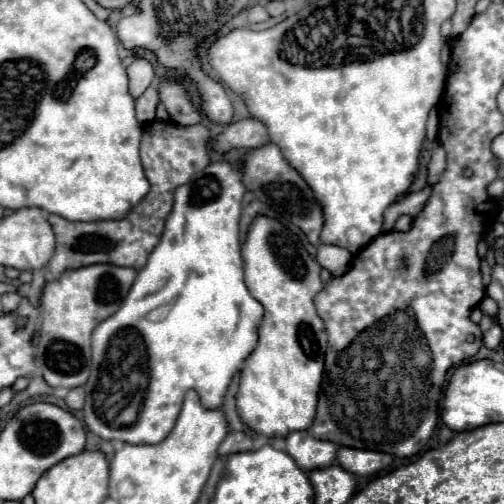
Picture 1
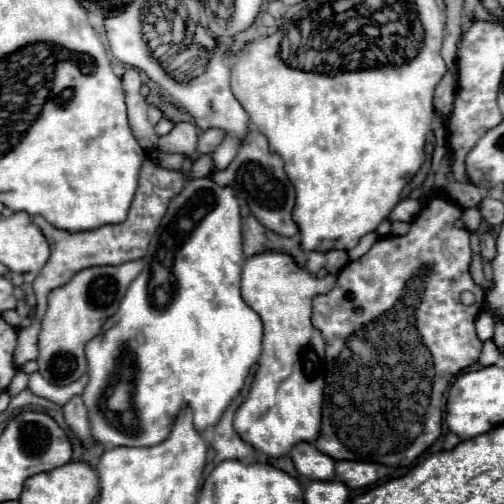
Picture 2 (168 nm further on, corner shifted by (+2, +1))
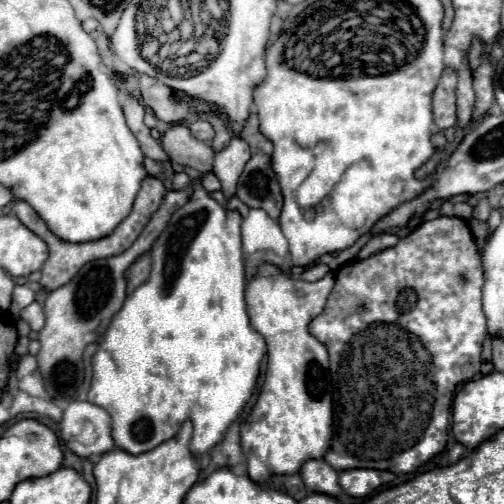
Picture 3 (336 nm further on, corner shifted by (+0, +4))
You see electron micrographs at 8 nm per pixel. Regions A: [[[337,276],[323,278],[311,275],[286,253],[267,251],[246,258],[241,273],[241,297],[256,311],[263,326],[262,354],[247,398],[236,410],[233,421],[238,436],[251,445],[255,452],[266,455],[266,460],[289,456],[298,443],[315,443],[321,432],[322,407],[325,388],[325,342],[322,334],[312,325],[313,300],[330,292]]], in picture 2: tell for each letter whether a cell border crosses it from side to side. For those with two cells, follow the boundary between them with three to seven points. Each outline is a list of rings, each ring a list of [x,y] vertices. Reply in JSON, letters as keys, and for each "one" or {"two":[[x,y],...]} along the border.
{"A":"one"}

